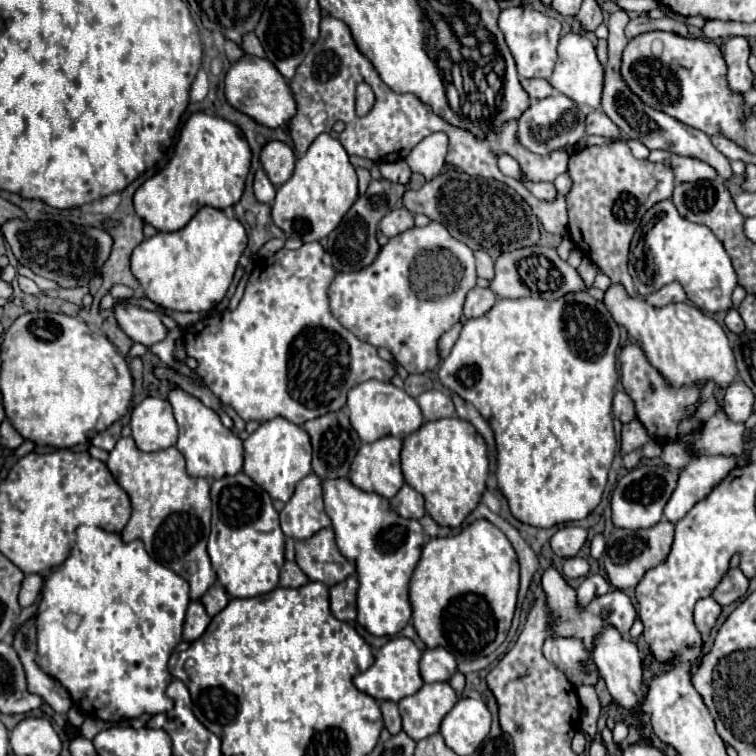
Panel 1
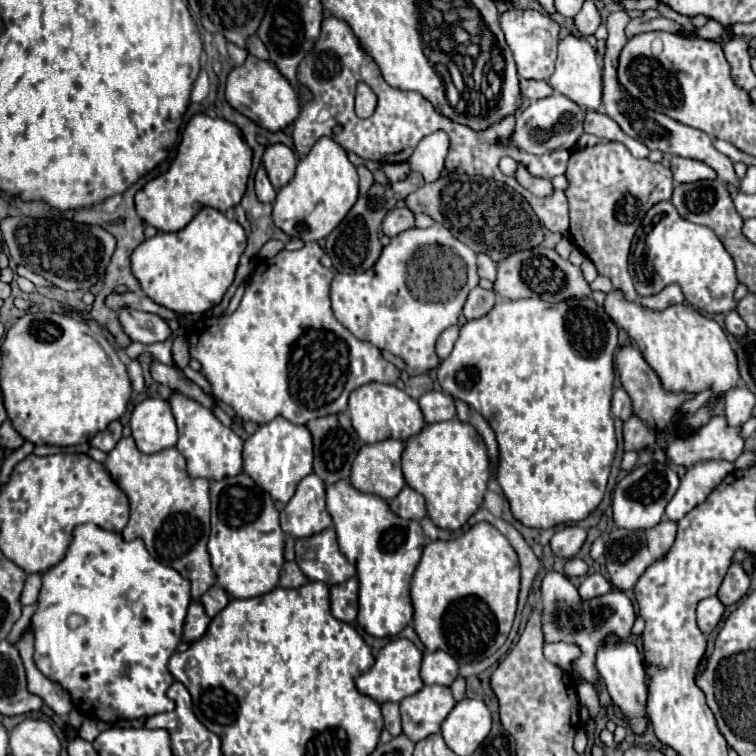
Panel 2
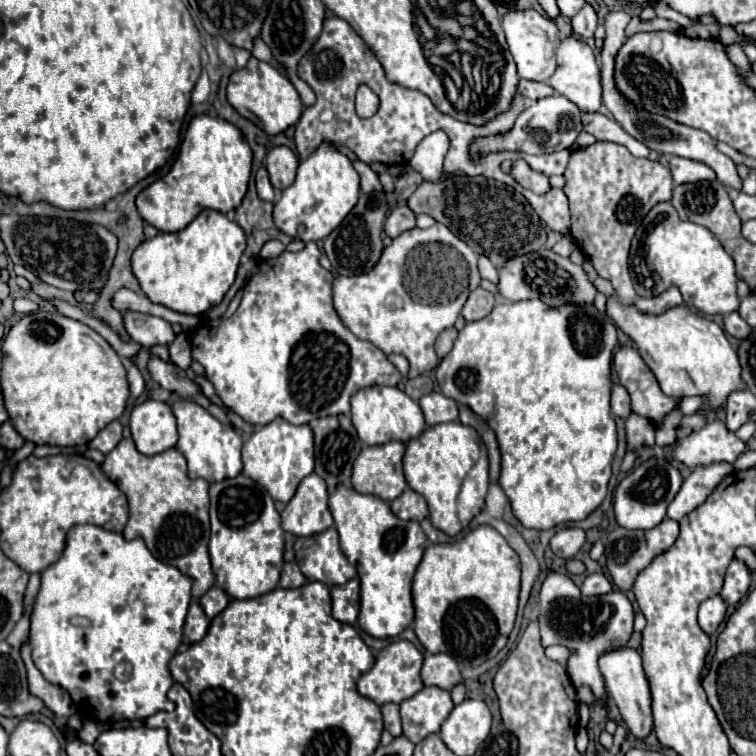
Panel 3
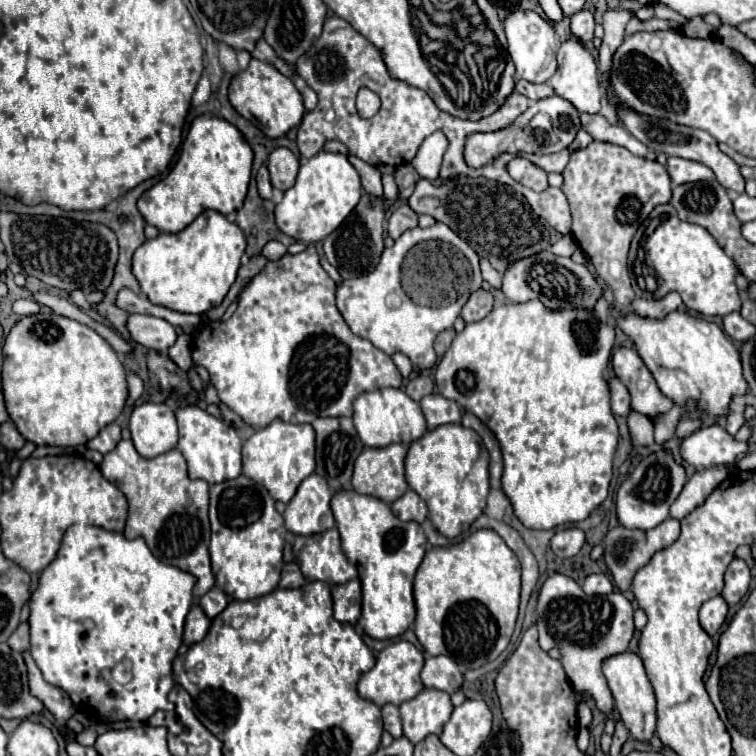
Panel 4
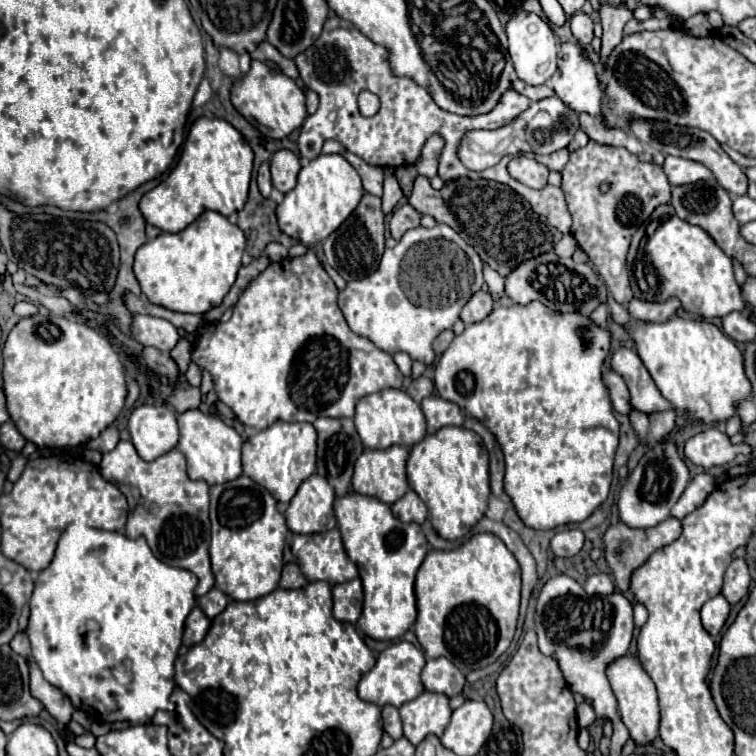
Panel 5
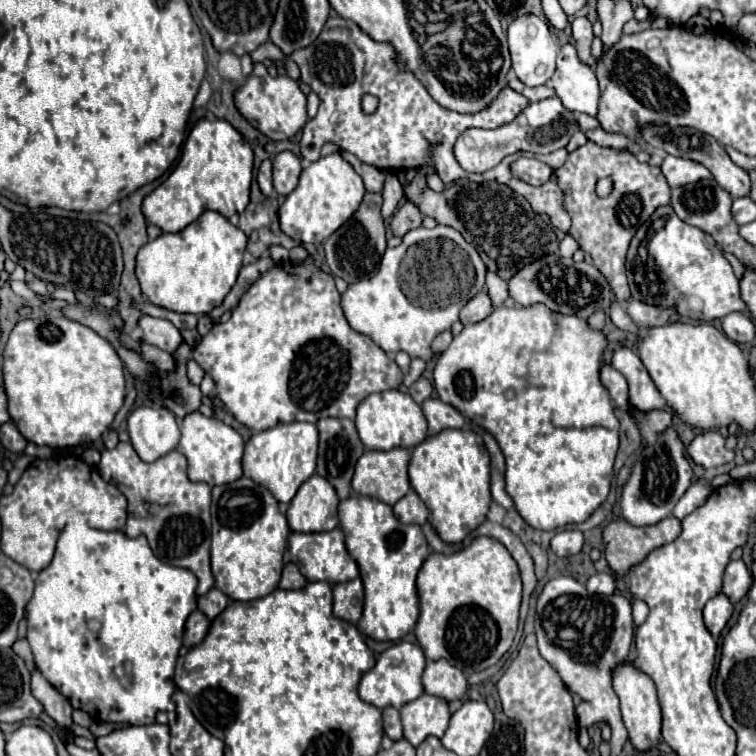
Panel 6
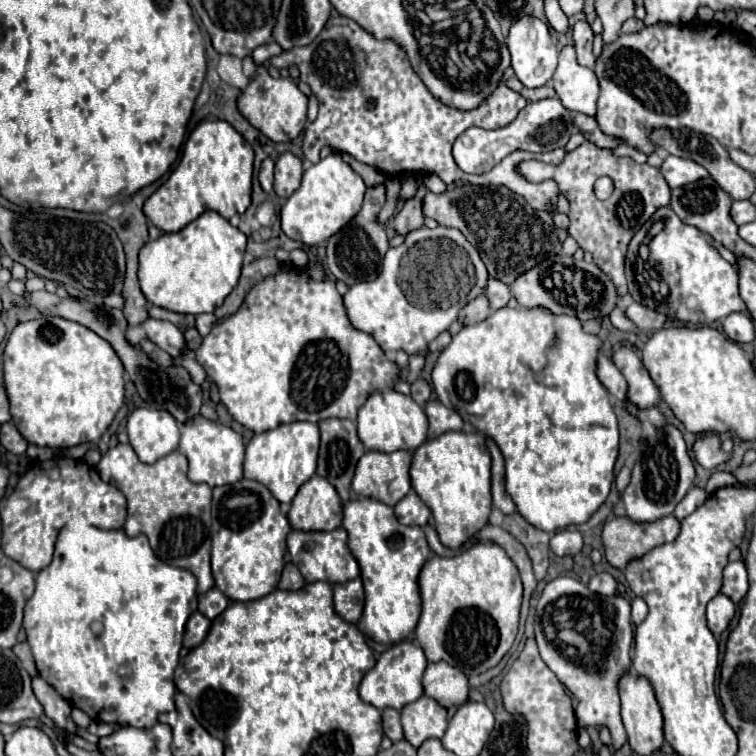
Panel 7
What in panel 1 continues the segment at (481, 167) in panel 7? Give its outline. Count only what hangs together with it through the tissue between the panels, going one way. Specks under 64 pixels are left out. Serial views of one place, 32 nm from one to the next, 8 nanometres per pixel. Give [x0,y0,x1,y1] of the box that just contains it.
[518,94,586,154]

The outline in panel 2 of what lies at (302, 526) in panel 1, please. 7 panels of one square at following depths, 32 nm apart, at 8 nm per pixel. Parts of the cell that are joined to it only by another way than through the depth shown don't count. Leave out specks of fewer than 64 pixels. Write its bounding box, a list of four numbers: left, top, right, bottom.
[280,476,332,538]

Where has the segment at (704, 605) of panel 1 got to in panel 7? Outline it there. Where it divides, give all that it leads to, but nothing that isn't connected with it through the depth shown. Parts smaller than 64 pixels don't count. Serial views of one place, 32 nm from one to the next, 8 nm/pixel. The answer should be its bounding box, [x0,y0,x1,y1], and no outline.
[706,594,736,638]

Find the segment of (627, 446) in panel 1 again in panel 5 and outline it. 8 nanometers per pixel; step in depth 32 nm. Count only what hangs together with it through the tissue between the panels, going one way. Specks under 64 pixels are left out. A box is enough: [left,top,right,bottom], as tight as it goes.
[630,410,648,440]

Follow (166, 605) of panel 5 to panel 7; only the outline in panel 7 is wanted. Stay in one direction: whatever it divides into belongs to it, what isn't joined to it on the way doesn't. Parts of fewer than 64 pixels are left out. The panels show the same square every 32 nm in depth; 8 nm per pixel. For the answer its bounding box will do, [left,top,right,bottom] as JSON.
[22,522,198,728]

